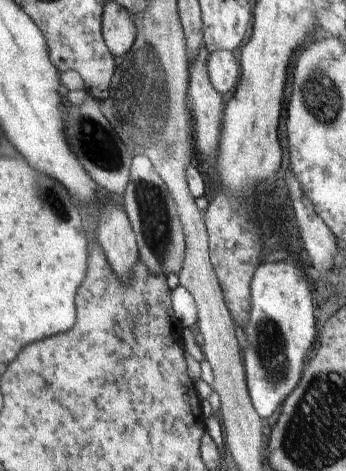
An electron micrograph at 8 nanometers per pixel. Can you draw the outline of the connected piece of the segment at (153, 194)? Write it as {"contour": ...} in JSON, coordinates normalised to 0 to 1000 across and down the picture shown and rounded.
{"contour":[[[408,327],[379,335],[379,361],[373,361],[373,386],[355,408],[355,450],[373,467],[379,493],[390,501],[396,535],[413,561],[425,561],[436,582],[512,582],[529,556],[529,531],[535,531],[535,501],[523,488],[523,471],[506,446],[506,433],[465,386],[465,378],[448,369],[436,344]]]}

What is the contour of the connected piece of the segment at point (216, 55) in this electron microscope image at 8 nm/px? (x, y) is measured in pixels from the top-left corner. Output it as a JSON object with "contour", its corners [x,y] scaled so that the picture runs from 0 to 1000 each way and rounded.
{"contour":[[[656,106],[610,110],[592,132],[592,149],[598,149],[598,170],[604,170],[610,187],[633,204],[656,200],[668,187],[685,183],[691,149],[685,149],[673,110],[656,110]]]}

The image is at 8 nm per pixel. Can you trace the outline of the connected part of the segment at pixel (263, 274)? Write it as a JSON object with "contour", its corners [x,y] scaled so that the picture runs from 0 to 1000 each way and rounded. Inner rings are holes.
{"contour":[[[754,556],[725,590],[725,658],[702,692],[714,735],[702,752],[702,790],[720,854],[749,887],[777,887],[818,845],[858,820],[893,764],[893,739],[910,718],[910,624],[876,569],[824,556]]]}

